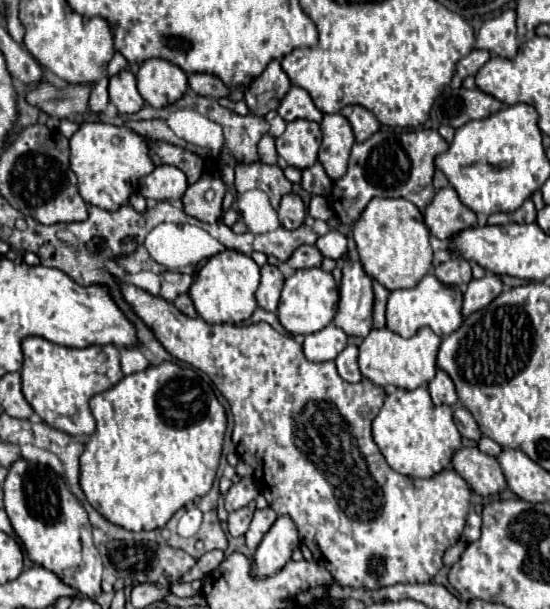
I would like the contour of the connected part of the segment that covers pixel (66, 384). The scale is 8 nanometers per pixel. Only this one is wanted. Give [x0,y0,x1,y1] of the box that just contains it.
[22,336,124,436]

